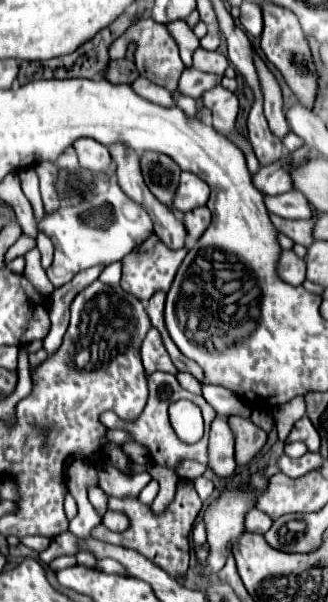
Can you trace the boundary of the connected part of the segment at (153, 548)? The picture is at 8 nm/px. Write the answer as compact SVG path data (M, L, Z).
M192 482L178 484L174 502L158 516L152 514L148 506L142 506L138 502L138 498L108 498L108 510L126 514L130 520L130 526L124 532L108 532L108 528L100 526L94 530L94 538L136 550L138 554L142 554L144 558L154 562L158 568L166 570L166 574L170 574L170 578L180 582L180 578L184 578L188 572L188 560L190 560L190 538L188 536L190 536L192 524L194 524L200 508L202 508L202 500L198 498Z

